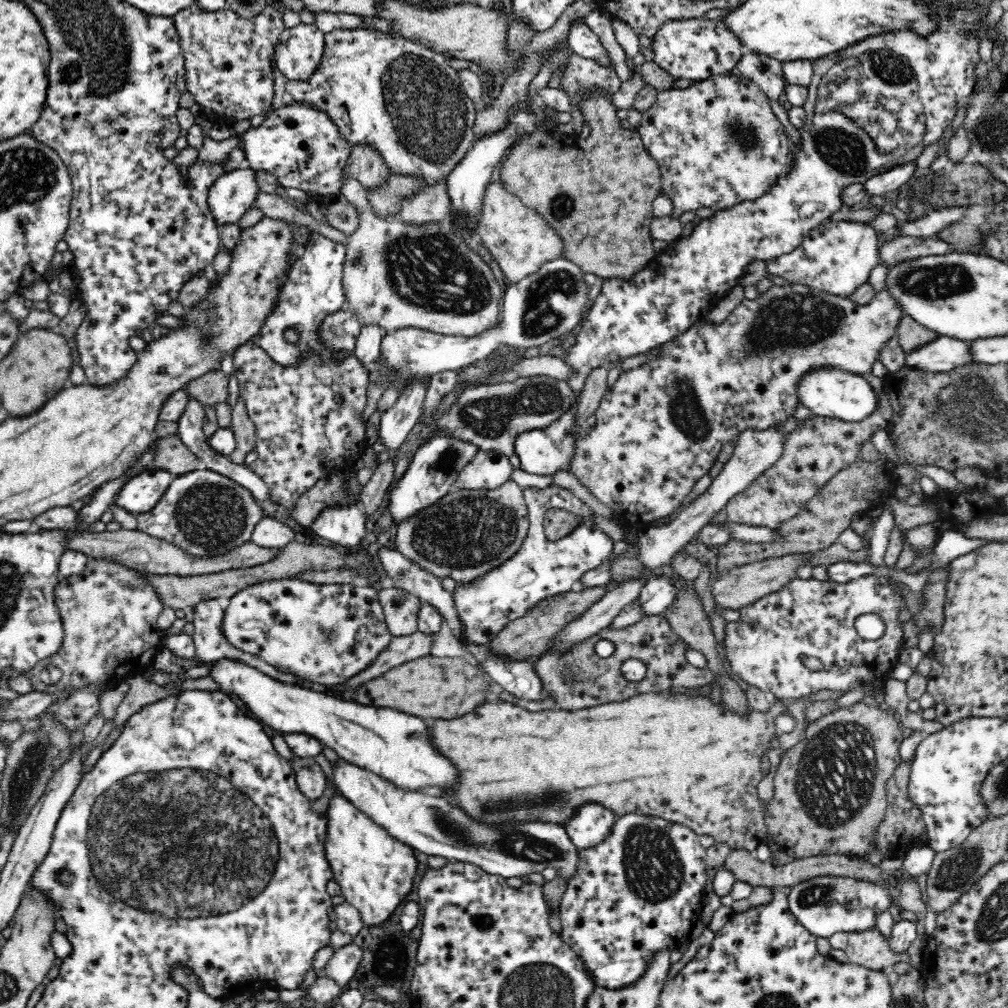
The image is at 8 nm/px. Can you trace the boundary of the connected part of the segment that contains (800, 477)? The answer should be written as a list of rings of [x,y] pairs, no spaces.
[[[871,372],[864,373],[863,377],[876,393],[874,412],[870,412],[870,416],[858,422],[818,415],[797,422],[797,428],[784,436],[784,450],[780,459],[760,474],[746,490],[734,494],[726,503],[728,521],[777,530],[787,520],[796,516],[836,472],[850,466],[860,457],[860,444],[870,440],[874,430],[888,429],[893,408],[882,390],[883,379],[872,375]]]

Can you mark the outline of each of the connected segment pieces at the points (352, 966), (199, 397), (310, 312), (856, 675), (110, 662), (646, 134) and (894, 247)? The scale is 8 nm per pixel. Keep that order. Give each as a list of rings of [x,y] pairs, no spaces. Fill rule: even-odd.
[[[354,943],[333,947],[330,960],[321,975],[335,980],[340,986],[348,984],[361,963],[362,949]]]
[[[214,369],[188,383],[184,389],[200,403],[213,406],[228,398],[228,377],[220,369]]]
[[[320,234],[311,235],[309,245],[301,250],[300,258],[295,260],[287,272],[287,279],[281,286],[278,306],[276,306],[274,314],[270,315],[259,330],[256,345],[266,351],[274,362],[294,364],[298,360],[298,356],[306,354],[306,352],[321,354],[329,360],[344,358],[344,351],[332,355],[326,349],[322,349],[314,330],[326,316],[341,311],[345,304],[346,297],[344,297],[344,289],[342,289],[342,264],[344,264],[346,255],[347,250],[344,245],[332,242]],[[290,329],[298,334],[296,342],[288,342],[284,337],[284,333]]]
[[[874,574],[859,576],[844,584],[824,580],[822,577],[802,579],[795,576],[780,590],[741,608],[741,619],[738,622],[727,622],[725,650],[728,654],[725,657],[730,661],[732,673],[744,683],[758,688],[764,695],[778,700],[796,701],[820,690],[840,693],[843,696],[851,691],[863,689],[866,694],[864,701],[870,705],[884,707],[882,690],[886,678],[899,663],[900,648],[903,646],[898,616],[906,609],[904,597],[896,589],[896,582],[890,581],[888,577]],[[860,614],[878,614],[886,624],[884,635],[878,640],[862,639],[854,629],[854,619]],[[806,658],[816,658],[822,663],[822,668],[810,670],[804,664]]]
[[[90,558],[86,568],[77,575],[59,579],[54,600],[62,619],[64,638],[58,652],[21,675],[30,680],[33,691],[52,694],[54,702],[38,716],[23,724],[21,733],[37,733],[42,718],[53,716],[68,733],[82,731],[98,716],[100,697],[132,675],[145,676],[153,667],[156,654],[163,645],[164,630],[158,628],[158,616],[165,607],[156,597],[152,585],[138,577],[141,571],[118,563]],[[48,665],[62,670],[62,680],[55,686],[44,686],[39,672]]]
[[[733,74],[710,76],[706,80],[694,82],[689,87],[677,85],[675,88],[660,91],[657,94],[656,100],[650,108],[641,112],[640,126],[635,128],[636,134],[640,135],[644,150],[658,163],[661,173],[661,191],[672,202],[673,210],[670,214],[671,218],[678,219],[683,213],[689,211],[697,211],[699,208],[709,208],[712,211],[720,211],[728,208],[733,208],[736,204],[744,203],[745,201],[757,200],[760,196],[764,196],[772,186],[776,185],[779,177],[786,173],[790,158],[788,154],[793,149],[790,142],[789,134],[785,131],[784,126],[778,121],[778,118],[770,109],[766,93],[754,84],[749,78],[744,75],[736,76]]]
[[[928,236],[896,238],[879,248],[879,256],[887,264],[898,264],[902,260],[914,260],[924,256],[944,255],[954,251],[950,243]]]

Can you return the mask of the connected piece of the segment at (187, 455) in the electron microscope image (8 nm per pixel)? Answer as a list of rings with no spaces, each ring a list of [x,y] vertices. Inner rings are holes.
[[[168,434],[156,438],[153,442],[155,456],[152,458],[153,466],[173,475],[183,475],[200,467],[198,459],[189,452],[178,434]]]

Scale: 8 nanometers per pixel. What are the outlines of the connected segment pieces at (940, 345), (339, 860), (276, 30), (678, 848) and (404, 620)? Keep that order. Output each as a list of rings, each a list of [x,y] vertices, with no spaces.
[[[937,336],[926,345],[904,351],[906,367],[926,372],[950,372],[966,363],[970,363],[968,343],[950,337]]]
[[[341,795],[331,798],[326,815],[325,849],[333,880],[340,885],[345,901],[358,909],[364,927],[380,928],[412,890],[418,868],[414,848],[400,842]]]
[[[194,3],[171,17],[176,25],[178,43],[184,57],[186,92],[192,94],[194,103],[200,107],[198,115],[204,120],[210,120],[214,126],[230,125],[237,120],[250,120],[252,116],[258,116],[271,108],[276,69],[273,52],[279,36],[286,28],[278,9],[267,4],[254,16],[242,16],[228,6],[210,12]]]
[[[636,813],[625,814],[616,817],[612,825],[611,833],[603,843],[597,844],[594,848],[583,851],[579,850],[579,863],[577,875],[567,882],[567,889],[562,897],[558,908],[558,916],[561,921],[561,939],[570,945],[570,948],[584,961],[586,968],[591,972],[594,984],[600,987],[618,989],[630,986],[644,974],[648,962],[652,956],[662,948],[676,949],[686,943],[692,928],[699,925],[698,912],[701,912],[702,898],[706,894],[706,849],[700,845],[699,835],[690,827],[671,823],[670,821]]]
[[[402,588],[377,590],[385,621],[393,637],[403,637],[417,631],[418,610],[422,601]]]

